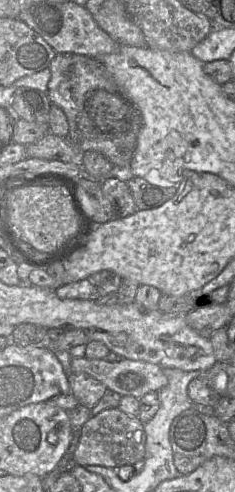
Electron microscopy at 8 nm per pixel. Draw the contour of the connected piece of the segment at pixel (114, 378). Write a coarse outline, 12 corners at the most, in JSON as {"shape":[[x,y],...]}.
{"shape":[[72,358],[108,390],[140,399],[168,384],[160,366]]}

